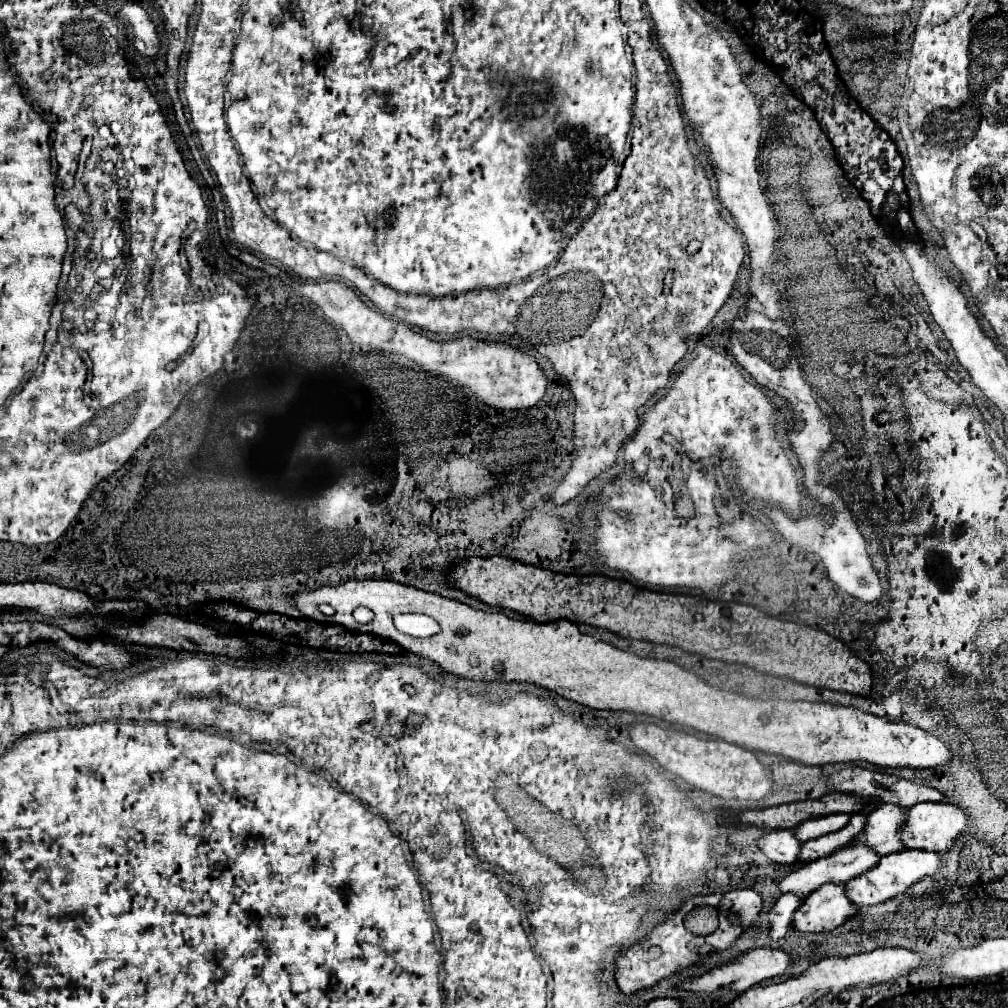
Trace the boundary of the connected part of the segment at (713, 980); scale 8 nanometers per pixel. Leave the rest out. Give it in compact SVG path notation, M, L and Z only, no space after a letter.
M758 947L752 949L750 953L742 953L738 959L734 959L732 963L726 963L722 967L712 969L710 973L696 977L692 981L682 983L682 989L692 989L692 991L706 991L712 993L716 989L726 989L726 991L736 991L736 993L744 993L750 987L766 981L766 979L774 979L778 975L784 975L788 969L792 967L792 957L782 951L782 949L770 949L770 947Z

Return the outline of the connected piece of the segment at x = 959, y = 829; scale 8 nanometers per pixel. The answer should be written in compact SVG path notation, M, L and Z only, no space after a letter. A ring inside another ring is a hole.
M920 803L908 809L908 833L904 833L904 841L908 841L910 849L924 849L924 851L950 851L960 835L966 831L968 815L950 803Z

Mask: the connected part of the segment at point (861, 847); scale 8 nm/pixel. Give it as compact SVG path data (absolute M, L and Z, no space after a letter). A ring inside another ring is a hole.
M856 843L788 873L788 877L784 877L780 883L780 891L794 891L796 895L806 897L828 881L846 883L850 879L856 879L858 875L876 867L878 861L880 855L872 847L868 847L866 843Z

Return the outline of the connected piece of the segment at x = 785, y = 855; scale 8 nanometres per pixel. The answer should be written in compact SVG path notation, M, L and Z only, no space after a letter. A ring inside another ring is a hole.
M778 829L778 831L766 833L758 841L758 847L764 851L764 855L772 863L792 867L798 863L798 853L800 853L802 843L796 839L796 835L790 829Z

